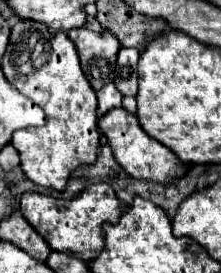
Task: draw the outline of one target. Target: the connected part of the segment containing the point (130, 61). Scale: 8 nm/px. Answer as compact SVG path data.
M120 48L115 86L123 96L137 96L137 48Z

